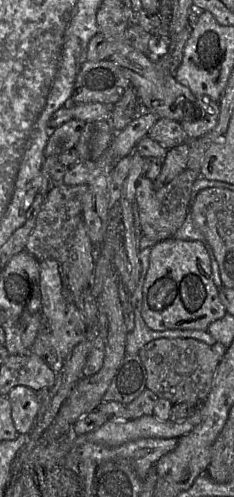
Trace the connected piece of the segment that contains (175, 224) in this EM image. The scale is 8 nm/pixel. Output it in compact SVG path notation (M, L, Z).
M185 169L178 174L172 181L161 188L157 188L155 183L146 176L143 176L137 186L136 200L139 207L142 235L154 241L161 241L174 236L176 231L184 223L190 209L191 189L196 179L200 177L198 172Z

